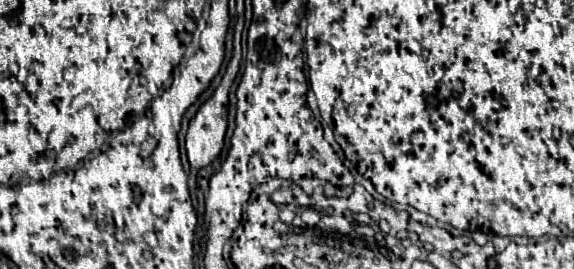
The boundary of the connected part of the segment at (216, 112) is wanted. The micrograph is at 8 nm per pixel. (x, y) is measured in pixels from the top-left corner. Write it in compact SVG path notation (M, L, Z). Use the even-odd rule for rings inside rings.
M234 31L235 37L233 38L233 53L232 58L227 65L227 71L219 83L219 87L215 89L213 97L207 99L199 111L195 113L195 117L189 121L189 129L187 129L187 155L189 155L189 163L193 169L201 169L205 165L209 165L223 149L223 139L225 139L225 131L227 131L227 103L229 103L229 89L231 89L231 83L237 75L237 71L240 71L242 62L242 32ZM231 67L237 67L237 69L231 69Z

